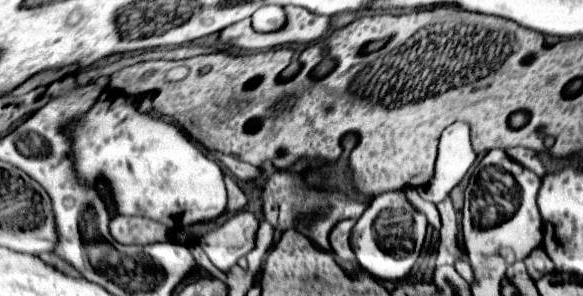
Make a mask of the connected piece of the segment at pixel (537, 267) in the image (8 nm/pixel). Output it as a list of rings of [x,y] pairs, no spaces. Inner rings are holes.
[[[538,246],[536,250],[532,250],[532,254],[528,256],[528,270],[530,270],[530,276],[532,276],[534,280],[538,280],[538,278],[542,278],[544,274],[548,274],[548,272],[554,270],[552,260],[548,260],[548,254],[544,252],[542,246]]]

